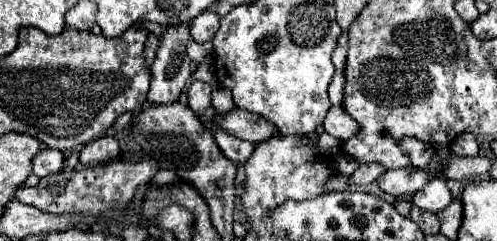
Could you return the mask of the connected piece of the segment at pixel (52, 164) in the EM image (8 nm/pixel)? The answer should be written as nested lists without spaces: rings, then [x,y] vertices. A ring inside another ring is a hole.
[[[44,149],[38,153],[38,157],[34,157],[32,163],[34,163],[34,173],[38,177],[46,177],[64,167],[64,155],[62,151],[56,151],[56,149]]]

